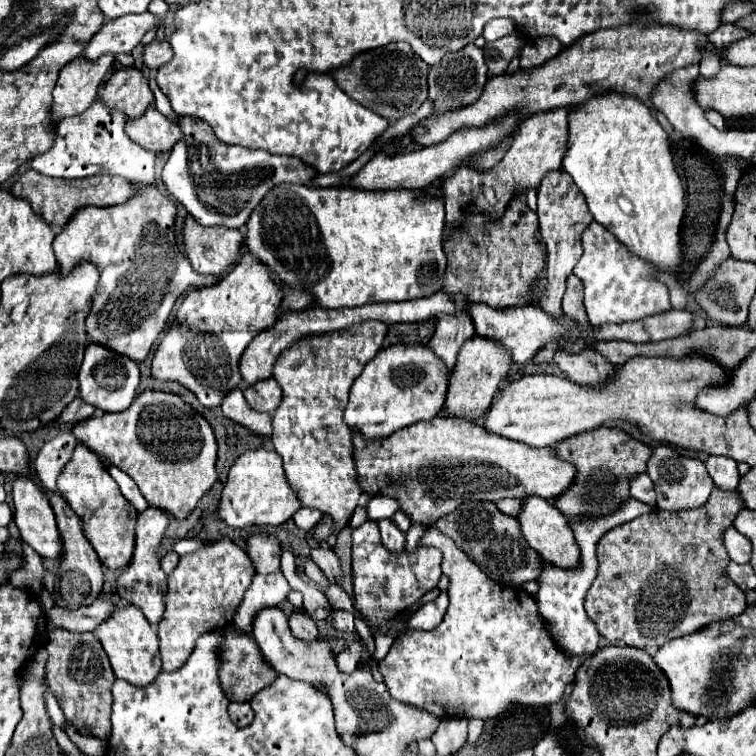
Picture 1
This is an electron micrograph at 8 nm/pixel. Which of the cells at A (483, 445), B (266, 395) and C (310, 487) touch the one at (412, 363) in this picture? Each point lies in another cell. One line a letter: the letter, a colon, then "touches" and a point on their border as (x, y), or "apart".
A: touches (396, 430)
B: apart
C: touches (348, 393)

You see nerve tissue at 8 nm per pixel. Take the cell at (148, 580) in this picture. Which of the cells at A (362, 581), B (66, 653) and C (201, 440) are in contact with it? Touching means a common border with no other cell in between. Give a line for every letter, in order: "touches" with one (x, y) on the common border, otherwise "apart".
A: apart
B: apart
C: touches (161, 508)

